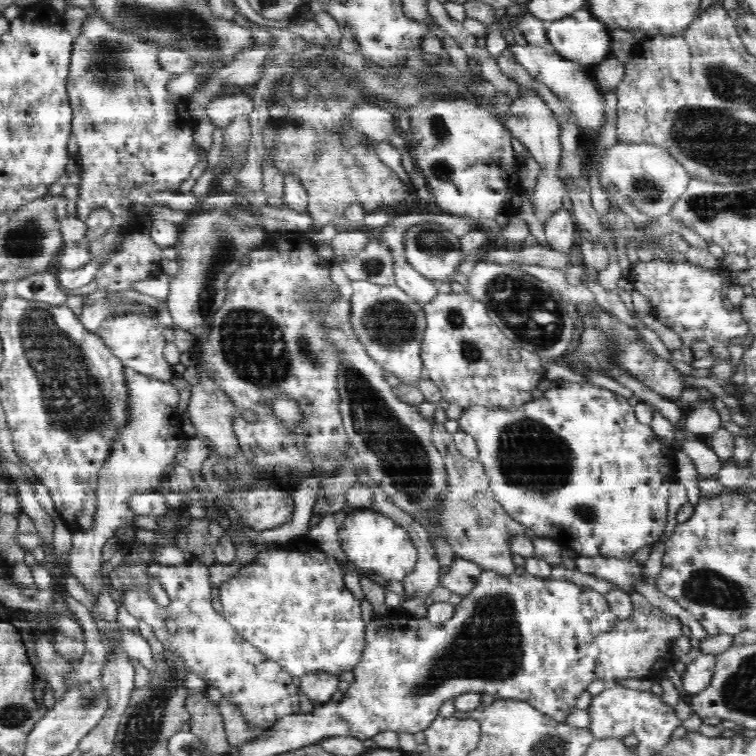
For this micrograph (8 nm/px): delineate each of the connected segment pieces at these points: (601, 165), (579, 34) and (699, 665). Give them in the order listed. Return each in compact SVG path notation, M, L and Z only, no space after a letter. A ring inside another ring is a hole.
M618 141L599 155L593 152L590 164L597 164L598 180L604 191L615 186L618 194L628 196L638 206L640 213L654 219L669 214L691 179L686 169L666 149L650 143Z
M562 18L554 22L545 21L545 29L550 51L560 55L563 59L571 60L578 64L584 71L593 72L600 62L611 56L610 28L597 18L588 18L584 22L578 22L576 18Z
M700 653L691 663L687 664L681 676L685 696L692 697L710 686L716 657L716 654Z

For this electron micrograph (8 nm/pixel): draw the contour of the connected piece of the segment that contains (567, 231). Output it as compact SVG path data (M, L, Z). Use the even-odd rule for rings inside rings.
M560 208L543 224L546 240L551 249L563 253L574 250L579 238L579 228L570 210Z

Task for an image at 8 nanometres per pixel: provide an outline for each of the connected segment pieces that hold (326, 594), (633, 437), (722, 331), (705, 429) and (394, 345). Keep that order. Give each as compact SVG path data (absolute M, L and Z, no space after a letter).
M256 544L259 551L257 560L248 566L241 566L238 574L219 586L220 600L224 606L226 620L268 658L275 660L292 676L301 677L309 673L327 672L339 675L353 670L360 662L365 650L365 628L360 611L361 599L345 587L340 564L326 555L310 558L308 552L288 554L270 546Z
M552 382L550 388L544 388L542 398L531 400L522 408L488 408L473 405L464 410L458 420L459 429L470 434L476 441L479 462L482 463L489 486L494 498L514 520L522 523L526 528L533 529L538 537L549 537L558 544L566 544L576 552L586 557L618 557L627 560L628 557L644 548L659 542L666 526L666 512L668 512L668 497L670 485L677 481L675 477L674 452L667 448L653 431L652 427L640 424L635 416L635 410L628 399L589 383Z
M654 260L648 264L632 263L628 279L634 285L633 290L650 301L650 314L679 334L684 347L691 348L694 340L704 340L712 347L749 334L741 305L731 306L722 300L722 274L722 270L700 270L690 262Z
M712 400L695 404L687 409L686 413L681 424L688 434L692 434L692 437L712 437L722 426L720 414L715 409Z
M368 280L352 281L353 293L350 296L350 323L354 329L354 335L362 347L366 348L366 354L382 367L387 373L396 375L401 384L414 385L426 377L421 359L421 342L425 335L426 319L420 302L416 301L398 285L372 284Z

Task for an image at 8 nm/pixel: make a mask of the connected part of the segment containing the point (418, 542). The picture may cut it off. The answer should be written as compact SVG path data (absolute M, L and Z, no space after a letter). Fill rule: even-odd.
M357 468L358 474L356 474L356 479L358 479L358 483L370 486L370 489L374 490L374 500L371 504L370 508L374 511L379 511L384 516L390 517L394 522L397 522L401 525L402 528L405 528L410 535L411 540L414 542L414 547L418 550L418 561L414 570L406 576L403 580L404 586L404 600L401 604L402 613L408 614L412 617L427 618L427 606L426 600L430 594L432 594L432 590L436 588L439 584L439 576L440 574L440 566L435 556L435 549L433 548L433 544L430 541L428 536L428 532L426 532L426 528L416 520L412 515L406 514L400 507L394 506L394 503L390 502L390 499L386 499L383 495L383 491L374 483L374 480L371 479L370 476L367 475L365 470Z

